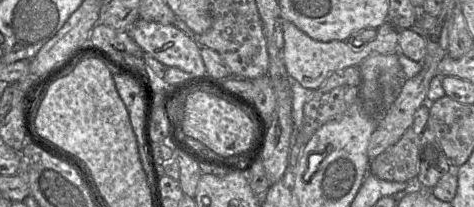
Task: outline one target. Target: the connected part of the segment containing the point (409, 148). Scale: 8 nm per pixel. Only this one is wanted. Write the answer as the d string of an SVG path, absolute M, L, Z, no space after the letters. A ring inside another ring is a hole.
M409 128L402 137L369 165L369 173L394 182L414 182L419 171L419 142L421 136Z

